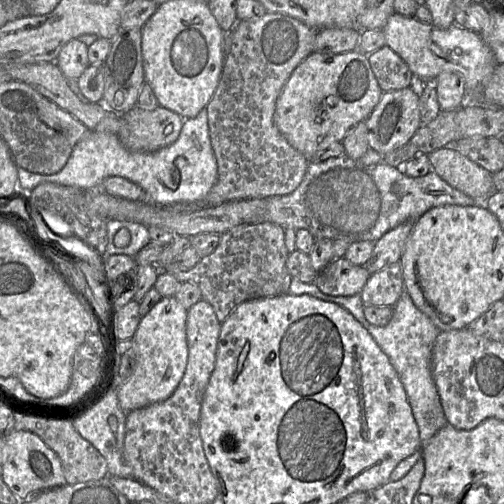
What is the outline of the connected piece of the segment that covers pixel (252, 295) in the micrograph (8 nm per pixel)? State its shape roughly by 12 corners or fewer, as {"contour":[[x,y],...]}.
{"contour":[[267,221],[221,234],[193,268],[223,322],[245,301],[288,293],[283,227]]}

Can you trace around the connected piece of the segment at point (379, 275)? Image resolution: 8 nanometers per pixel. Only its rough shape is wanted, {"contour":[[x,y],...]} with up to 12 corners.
{"contour":[[399,261],[371,274],[365,306],[394,307],[403,292]]}

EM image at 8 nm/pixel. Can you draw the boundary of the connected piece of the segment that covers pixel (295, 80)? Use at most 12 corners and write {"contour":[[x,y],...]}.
{"contour":[[359,50],[310,53],[274,124],[312,161],[383,92]]}

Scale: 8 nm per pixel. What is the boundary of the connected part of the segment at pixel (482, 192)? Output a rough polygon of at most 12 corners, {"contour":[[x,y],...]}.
{"contour":[[453,148],[429,153],[432,171],[485,205],[493,174]]}

